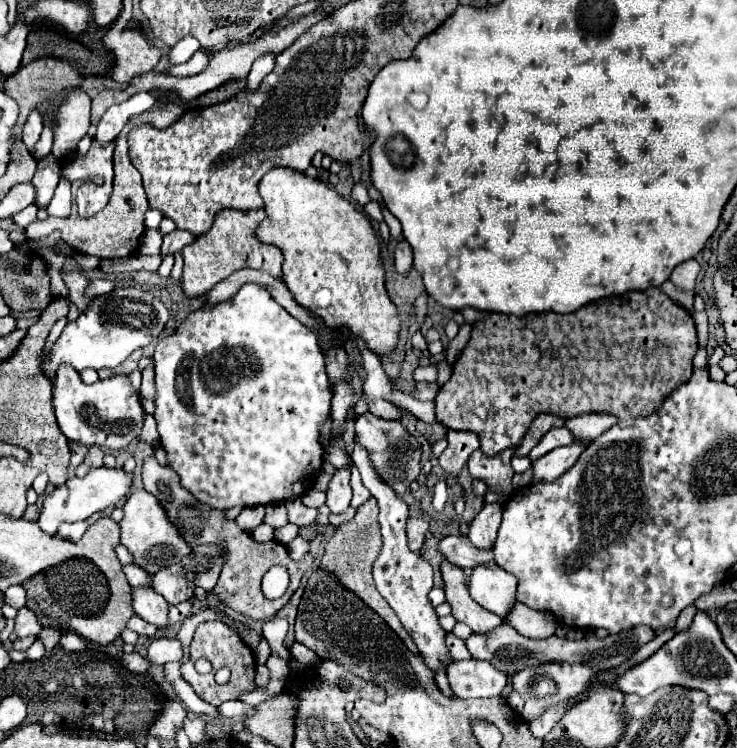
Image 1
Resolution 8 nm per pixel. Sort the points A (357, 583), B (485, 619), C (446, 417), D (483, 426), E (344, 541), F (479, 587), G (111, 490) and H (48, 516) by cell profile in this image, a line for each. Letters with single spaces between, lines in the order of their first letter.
A E
B
C D
F
G H

